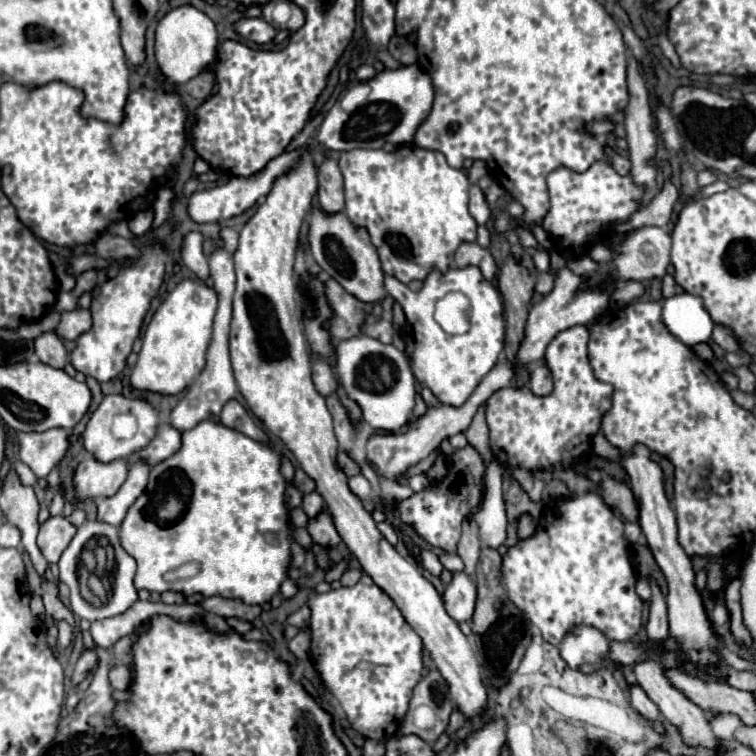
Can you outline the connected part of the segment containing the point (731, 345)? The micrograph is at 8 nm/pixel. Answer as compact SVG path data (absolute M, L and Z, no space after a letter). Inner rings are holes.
M715 326L713 330L713 340L725 350L725 352L737 352L739 350L739 344L735 340L735 336L731 334L731 330L727 330L725 326Z

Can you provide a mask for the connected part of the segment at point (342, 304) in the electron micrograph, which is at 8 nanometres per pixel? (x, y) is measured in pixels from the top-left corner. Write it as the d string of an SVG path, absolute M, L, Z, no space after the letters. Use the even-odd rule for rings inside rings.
M335 280L327 282L327 298L331 302L331 308L335 310L335 318L331 318L329 322L329 332L333 340L341 342L359 336L359 324L365 320L363 310L367 310L369 306L347 294L343 286L339 286Z

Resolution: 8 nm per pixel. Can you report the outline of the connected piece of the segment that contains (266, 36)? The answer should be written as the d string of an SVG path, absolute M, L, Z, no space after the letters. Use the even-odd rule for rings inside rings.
M241 18L235 24L235 32L255 44L269 44L277 34L277 30L273 26L267 26L263 18Z

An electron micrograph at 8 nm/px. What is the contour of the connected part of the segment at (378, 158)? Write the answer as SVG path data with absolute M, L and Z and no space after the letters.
M411 144L399 146L393 152L385 150L349 150L339 156L339 170L345 182L345 216L357 228L369 232L371 244L377 248L383 272L395 276L403 284L411 280L425 280L431 268L445 272L461 242L473 242L477 224L467 212L469 178L463 170L451 168L441 152L413 148Z

